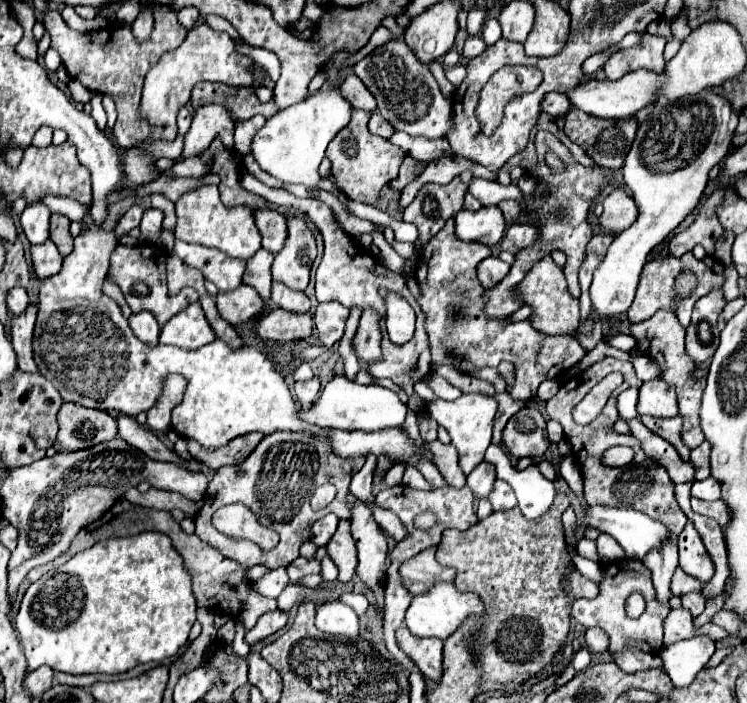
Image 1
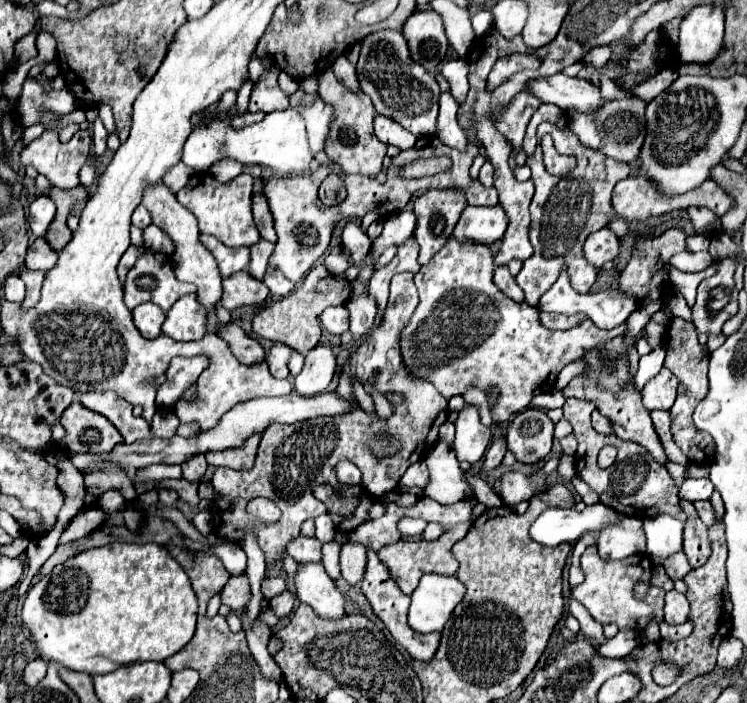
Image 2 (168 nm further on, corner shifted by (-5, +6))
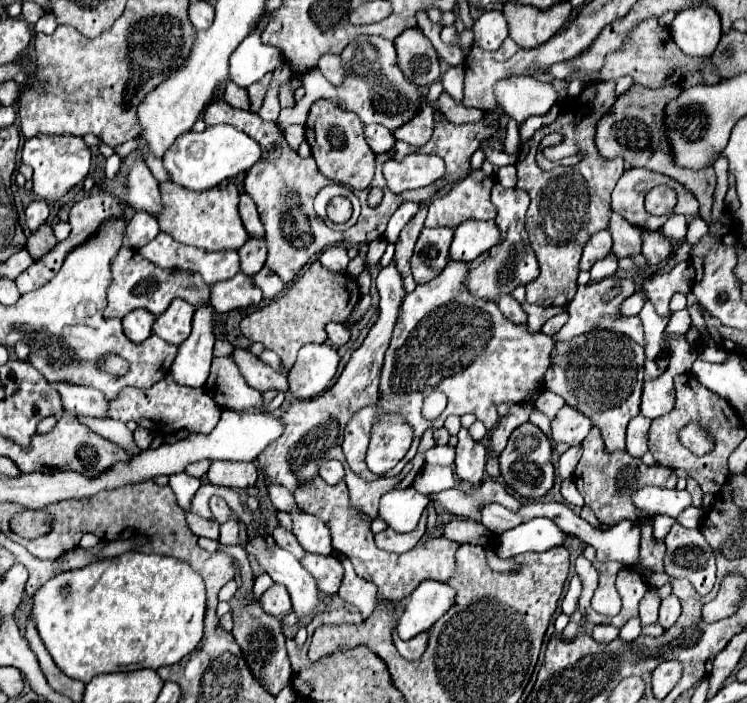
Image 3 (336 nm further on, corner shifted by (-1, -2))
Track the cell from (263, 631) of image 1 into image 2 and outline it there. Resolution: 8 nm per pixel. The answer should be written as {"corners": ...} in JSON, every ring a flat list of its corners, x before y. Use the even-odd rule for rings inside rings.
{"corners":[[284,590,280,596,274,596,270,600,270,608,278,618,288,616,292,612,292,606,294,606,294,592,292,590]]}

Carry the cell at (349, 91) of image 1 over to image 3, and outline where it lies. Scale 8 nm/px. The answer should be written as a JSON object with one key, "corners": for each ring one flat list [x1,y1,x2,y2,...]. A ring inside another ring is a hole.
{"corners":[[324,54,318,62,318,68,332,84,344,82,344,66,342,66,342,60,338,54]]}

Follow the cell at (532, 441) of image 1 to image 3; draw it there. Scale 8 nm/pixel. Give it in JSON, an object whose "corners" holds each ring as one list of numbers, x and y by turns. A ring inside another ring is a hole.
{"corners":[[532,422,520,424,520,428,516,428,510,434,508,446,500,454,500,472,506,480,506,484,512,486,522,498,536,500,536,498,544,496,554,484,554,466,550,460,550,452,552,452,550,440,536,424,532,424]]}

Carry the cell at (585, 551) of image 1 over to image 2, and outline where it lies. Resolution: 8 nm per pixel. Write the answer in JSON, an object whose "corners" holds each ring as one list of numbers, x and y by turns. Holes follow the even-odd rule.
{"corners":[[588,546,586,552,582,554,580,562,582,562,582,570,586,574,586,580,572,590,572,596,588,608,590,616,596,622,616,624,618,628,630,626,632,630,638,630,638,632,644,630,650,616,654,616,658,622,662,622,662,608,664,608,664,594,666,594,664,590,650,586,648,594,642,600,638,600,634,596,636,582,640,582,640,580,650,582,650,576,652,576,652,560,646,554,634,554,624,560,612,562,612,560,602,560,598,556,596,546]]}

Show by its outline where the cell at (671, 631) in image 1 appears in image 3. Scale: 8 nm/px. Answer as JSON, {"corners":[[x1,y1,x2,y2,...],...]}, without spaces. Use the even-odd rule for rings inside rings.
{"corners":[[670,594,660,604,660,618,658,618,658,622,660,622,660,626,664,630,668,630,678,620,678,616,680,616,680,600,674,594]]}

